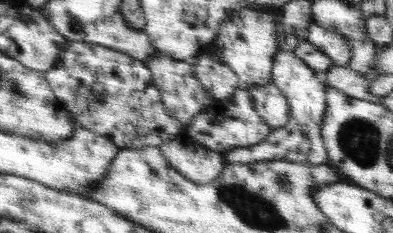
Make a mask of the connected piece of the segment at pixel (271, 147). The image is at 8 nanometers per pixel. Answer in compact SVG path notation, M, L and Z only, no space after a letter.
M278 49L274 53L271 76L273 84L286 96L290 106L290 119L279 130L271 130L268 137L253 146L232 148L222 153L226 164L254 163L266 160L290 160L294 163L326 164L328 152L322 141L322 121L326 115L325 93L327 86L318 81L316 72L312 71L293 52Z

